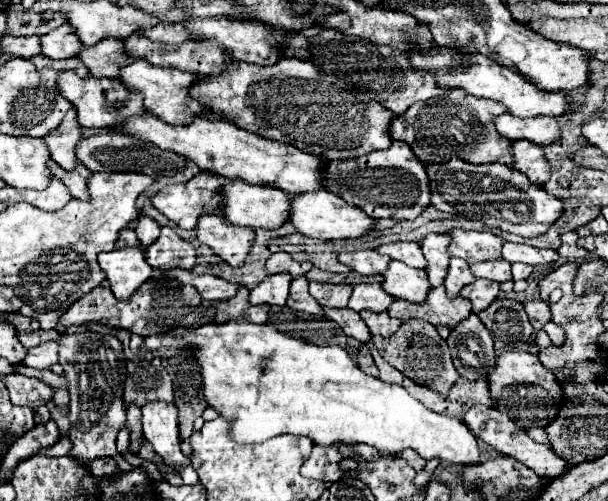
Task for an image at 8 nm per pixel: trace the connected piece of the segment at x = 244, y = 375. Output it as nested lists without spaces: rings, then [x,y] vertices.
[[[234,319],[228,323],[208,323],[198,329],[172,329],[162,335],[146,337],[144,349],[154,351],[160,357],[172,357],[174,349],[194,347],[200,363],[204,397],[210,407],[232,421],[230,435],[238,443],[262,443],[276,435],[292,433],[310,437],[316,445],[328,447],[334,441],[342,443],[366,443],[376,447],[384,455],[398,455],[404,449],[414,449],[424,461],[440,459],[450,463],[480,463],[480,447],[468,427],[456,417],[430,411],[418,399],[408,395],[400,385],[388,385],[376,377],[366,375],[352,363],[346,349],[340,345],[314,345],[298,341],[286,333],[280,333],[266,325],[256,325],[246,319]]]

